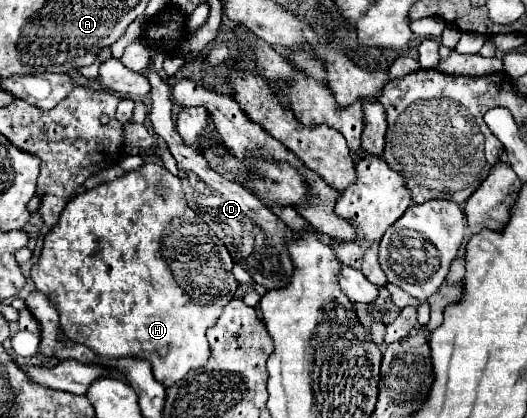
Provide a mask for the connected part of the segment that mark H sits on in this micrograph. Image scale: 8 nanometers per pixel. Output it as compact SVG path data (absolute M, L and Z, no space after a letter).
M146 160L138 170L126 172L124 176L120 176L112 182L102 182L100 186L96 186L92 190L82 190L66 204L66 210L62 210L62 214L58 218L58 226L52 226L50 232L44 236L44 246L42 246L38 264L32 266L30 278L36 284L36 288L40 292L44 292L50 298L52 306L58 310L62 332L72 342L84 344L84 346L92 348L98 356L106 356L106 358L146 358L152 364L154 378L168 388L168 386L176 384L178 380L182 380L190 370L206 364L206 360L210 356L206 328L210 328L218 320L218 316L222 314L222 308L236 296L236 278L232 274L232 266L234 266L234 262L232 262L226 246L222 244L222 240L206 226L206 222L202 222L198 218L198 214L194 210L190 210L186 206L186 196L184 196L180 180L176 176L172 176L162 164Z

